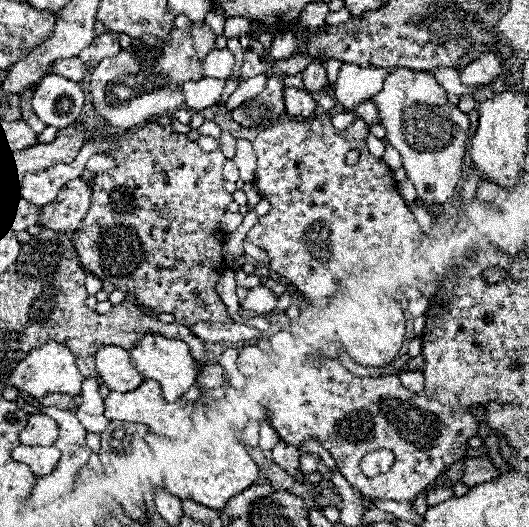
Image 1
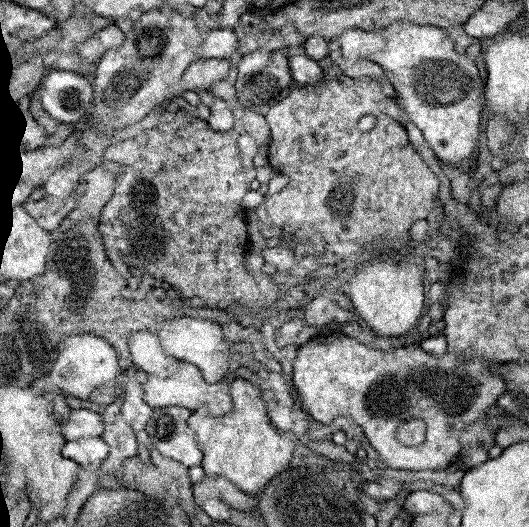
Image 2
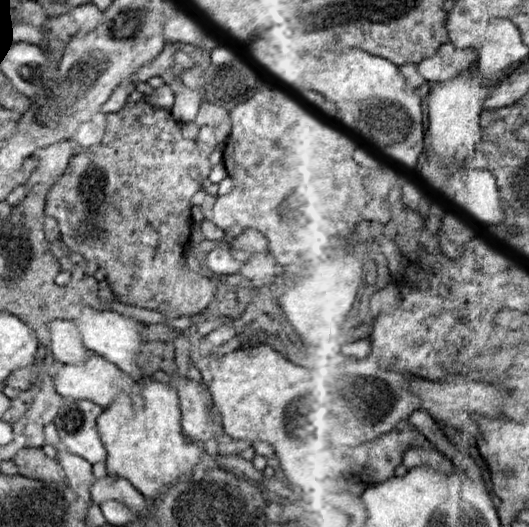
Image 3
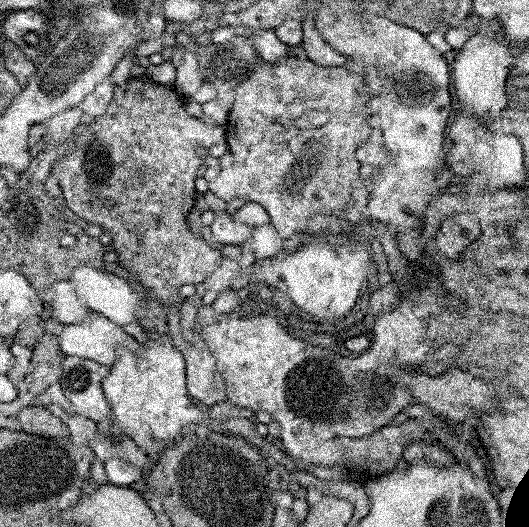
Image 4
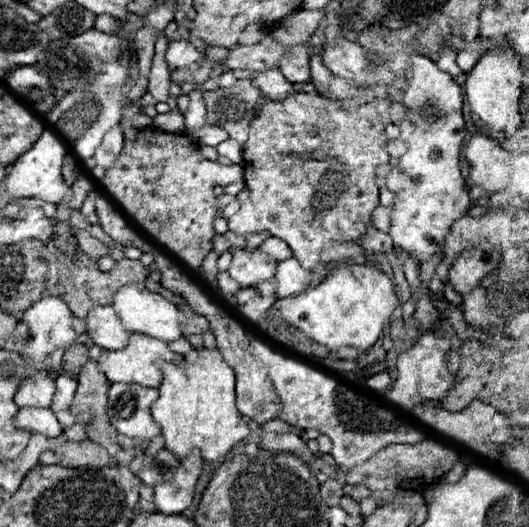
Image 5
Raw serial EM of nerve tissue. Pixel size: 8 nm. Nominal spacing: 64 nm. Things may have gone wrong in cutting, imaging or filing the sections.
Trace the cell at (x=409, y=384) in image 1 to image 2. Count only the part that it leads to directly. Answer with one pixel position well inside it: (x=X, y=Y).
(x=437, y=345)

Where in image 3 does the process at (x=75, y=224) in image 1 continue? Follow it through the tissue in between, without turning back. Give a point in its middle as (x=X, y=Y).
(x=51, y=162)

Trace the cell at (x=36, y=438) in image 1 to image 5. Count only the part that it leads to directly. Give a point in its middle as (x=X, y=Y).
(x=37, y=391)

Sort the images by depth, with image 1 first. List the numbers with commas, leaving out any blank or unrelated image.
1, 2, 3, 4, 5

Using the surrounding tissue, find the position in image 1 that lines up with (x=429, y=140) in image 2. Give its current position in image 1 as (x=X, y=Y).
(x=413, y=184)

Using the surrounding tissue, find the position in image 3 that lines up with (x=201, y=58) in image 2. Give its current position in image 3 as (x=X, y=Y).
(x=176, y=43)

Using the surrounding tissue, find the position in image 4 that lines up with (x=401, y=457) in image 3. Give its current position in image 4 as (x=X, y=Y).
(x=402, y=449)

